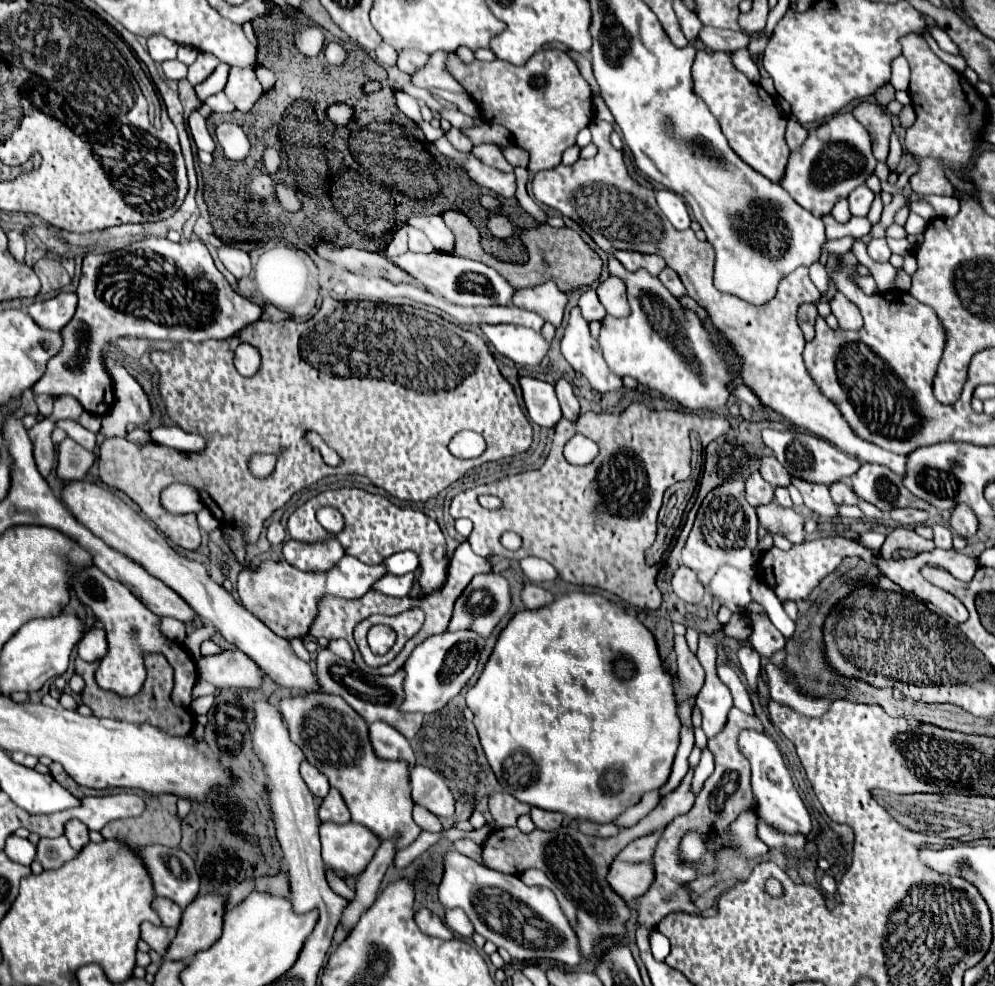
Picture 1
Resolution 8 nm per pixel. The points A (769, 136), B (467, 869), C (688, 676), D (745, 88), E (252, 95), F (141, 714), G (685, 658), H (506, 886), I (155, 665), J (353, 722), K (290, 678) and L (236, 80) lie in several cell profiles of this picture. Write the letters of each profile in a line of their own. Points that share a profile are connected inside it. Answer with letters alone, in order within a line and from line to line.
A D
B H
C G
E L
F I
J
K

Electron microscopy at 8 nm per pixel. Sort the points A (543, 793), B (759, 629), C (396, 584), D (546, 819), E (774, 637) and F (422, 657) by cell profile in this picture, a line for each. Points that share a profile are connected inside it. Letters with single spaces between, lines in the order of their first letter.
A
B E
C
D
F

